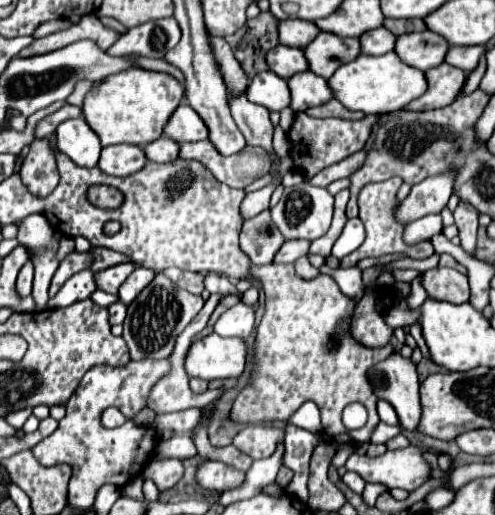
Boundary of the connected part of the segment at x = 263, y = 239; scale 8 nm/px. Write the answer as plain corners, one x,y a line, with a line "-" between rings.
269,211
259,213
257,217
243,223
243,229
239,235
239,245
241,245
241,249
245,249
245,253
249,255
249,259
253,263
257,263
257,265
271,263
283,243
285,243
285,237
271,221

